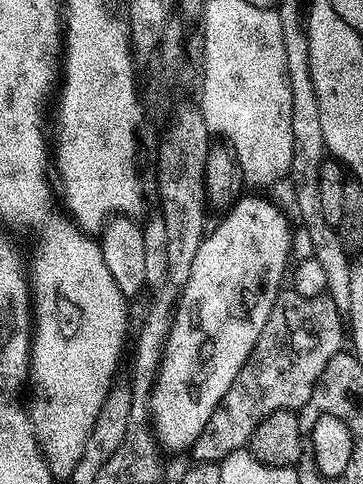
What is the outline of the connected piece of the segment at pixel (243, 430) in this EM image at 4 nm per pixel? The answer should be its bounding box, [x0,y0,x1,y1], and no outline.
[190,290,346,463]

